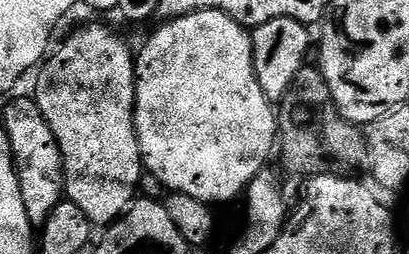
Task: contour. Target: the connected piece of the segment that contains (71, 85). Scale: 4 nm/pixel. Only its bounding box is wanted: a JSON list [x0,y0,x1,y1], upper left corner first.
[33,26,145,227]

